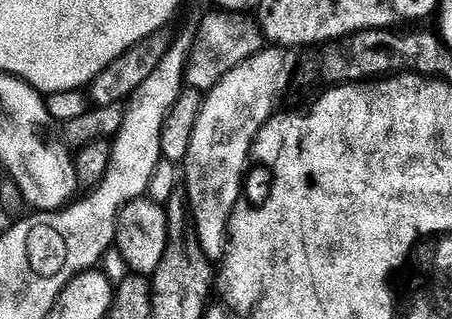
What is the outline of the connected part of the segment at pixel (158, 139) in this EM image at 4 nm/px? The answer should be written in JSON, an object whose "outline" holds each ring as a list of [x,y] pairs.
{"outline":[[[193,22],[184,26],[177,37],[175,35],[158,67],[132,94],[127,104],[125,121],[112,141],[110,165],[106,175],[97,186],[87,192],[89,194],[84,201],[72,203],[74,225],[72,221],[68,221],[70,217],[64,217],[64,235],[72,235],[70,229],[80,229],[80,272],[93,270],[101,264],[116,242],[121,210],[129,202],[139,200],[147,194],[150,179],[153,178],[160,160],[163,160],[161,145],[165,119],[186,85],[188,59],[196,41],[197,28],[197,24]]]}

